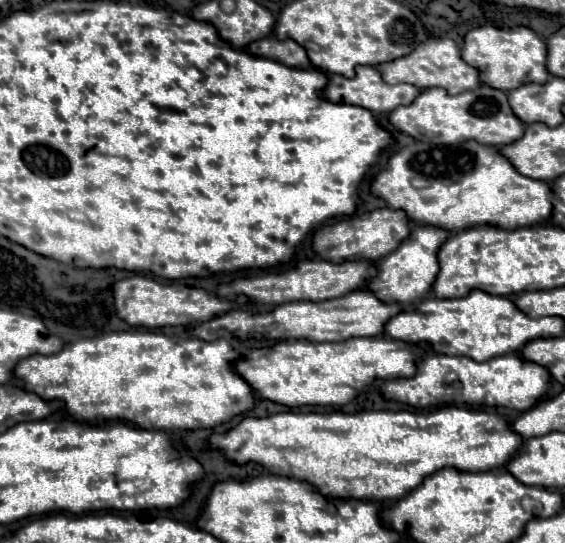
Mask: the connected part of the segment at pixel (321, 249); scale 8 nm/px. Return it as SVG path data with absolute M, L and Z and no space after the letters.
M383 207L383 209L359 213L343 221L337 221L333 225L321 227L313 237L313 249L319 257L333 263L355 261L355 259L379 261L385 255L393 253L401 245L401 241L409 237L409 233L411 233L411 219L407 217L407 213L401 209Z

